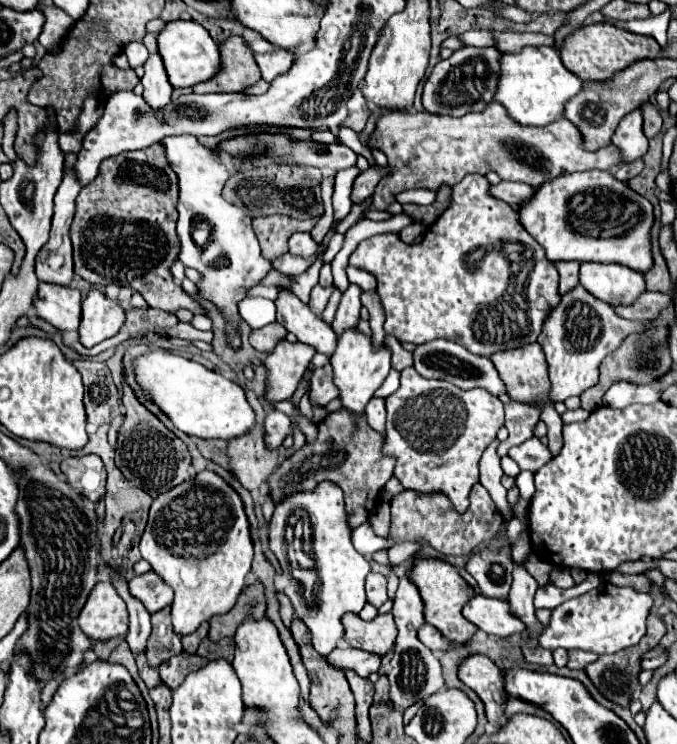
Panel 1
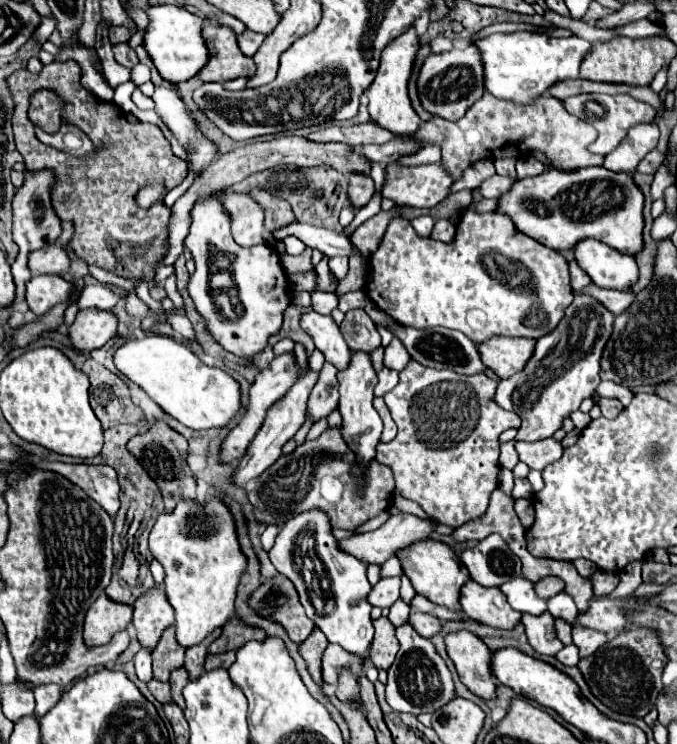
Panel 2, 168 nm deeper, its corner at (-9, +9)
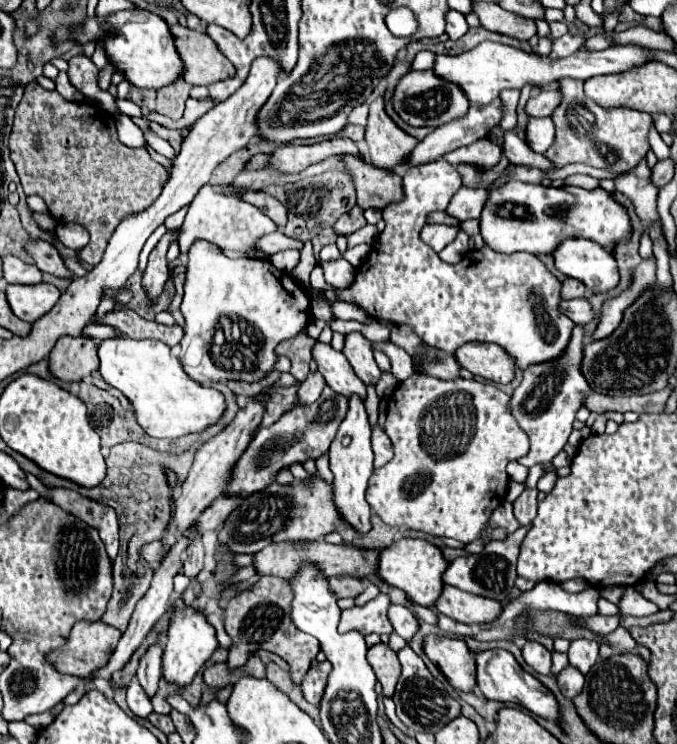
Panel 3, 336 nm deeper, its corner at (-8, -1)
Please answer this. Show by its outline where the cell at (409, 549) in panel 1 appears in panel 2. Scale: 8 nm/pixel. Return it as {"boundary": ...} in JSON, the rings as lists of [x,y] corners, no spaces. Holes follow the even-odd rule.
{"boundary":[[[392,555],[384,565],[382,565],[382,577],[392,577],[392,575],[402,575],[402,565],[396,555]]]}

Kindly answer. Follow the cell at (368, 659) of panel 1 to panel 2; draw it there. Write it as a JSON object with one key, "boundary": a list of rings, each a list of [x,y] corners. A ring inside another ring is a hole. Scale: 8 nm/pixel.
{"boundary":[[[328,645],[322,657],[324,683],[336,685],[336,673],[340,673],[340,669],[360,669],[360,661],[356,661],[352,653],[340,649],[340,645]]]}

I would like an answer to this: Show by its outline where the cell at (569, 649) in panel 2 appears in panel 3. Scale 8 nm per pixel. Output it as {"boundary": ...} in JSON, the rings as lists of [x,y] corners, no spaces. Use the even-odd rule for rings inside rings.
{"boundary":[[[567,667],[559,673],[557,677],[557,685],[561,689],[561,693],[567,697],[567,699],[575,699],[575,695],[579,695],[579,691],[583,691],[583,675],[579,671],[575,671],[575,667]]]}

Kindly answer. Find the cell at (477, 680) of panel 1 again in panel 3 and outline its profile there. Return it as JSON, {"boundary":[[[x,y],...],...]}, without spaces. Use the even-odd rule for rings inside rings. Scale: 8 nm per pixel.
{"boundary":[[[427,635],[423,651],[435,663],[455,691],[475,689],[475,659],[463,639],[447,635]]]}

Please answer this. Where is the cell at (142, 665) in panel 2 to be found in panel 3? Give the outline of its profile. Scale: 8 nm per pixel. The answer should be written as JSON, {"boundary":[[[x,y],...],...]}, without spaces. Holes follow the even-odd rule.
{"boundary":[[[131,683],[131,685],[127,687],[127,705],[129,705],[131,713],[133,713],[135,717],[139,717],[139,719],[147,719],[147,717],[151,715],[151,711],[153,711],[151,701],[147,699],[147,695],[145,695],[145,691],[139,687],[139,683]]]}

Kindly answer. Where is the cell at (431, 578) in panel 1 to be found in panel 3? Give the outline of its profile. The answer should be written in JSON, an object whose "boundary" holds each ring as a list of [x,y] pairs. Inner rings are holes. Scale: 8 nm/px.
{"boundary":[[[403,537],[399,541],[393,541],[387,549],[381,551],[379,575],[389,585],[403,589],[413,603],[423,605],[423,607],[433,607],[431,603],[435,603],[435,599],[439,597],[439,593],[443,589],[443,579],[441,579],[443,567],[447,567],[447,561],[443,559],[441,551],[435,545],[431,545],[429,541],[423,541],[423,539]]]}

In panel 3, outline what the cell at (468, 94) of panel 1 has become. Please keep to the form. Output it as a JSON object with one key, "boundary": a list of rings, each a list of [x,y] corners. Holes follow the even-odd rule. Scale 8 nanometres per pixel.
{"boundary":[[[409,71],[395,85],[393,109],[409,125],[439,127],[439,125],[445,125],[453,119],[463,117],[469,109],[469,103],[467,103],[467,97],[463,95],[463,91],[457,85],[439,79],[433,71]]]}

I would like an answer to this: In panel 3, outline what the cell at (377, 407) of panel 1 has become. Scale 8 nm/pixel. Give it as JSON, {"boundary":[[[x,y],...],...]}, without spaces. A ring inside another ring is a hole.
{"boundary":[[[379,425],[373,429],[371,443],[373,443],[373,453],[375,453],[375,467],[383,467],[393,457],[393,447],[387,433]]]}

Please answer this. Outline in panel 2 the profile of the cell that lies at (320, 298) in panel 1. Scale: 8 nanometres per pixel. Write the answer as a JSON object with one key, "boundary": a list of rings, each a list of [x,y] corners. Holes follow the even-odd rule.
{"boundary":[[[332,257],[328,265],[338,279],[344,279],[348,275],[348,259],[346,257]]]}

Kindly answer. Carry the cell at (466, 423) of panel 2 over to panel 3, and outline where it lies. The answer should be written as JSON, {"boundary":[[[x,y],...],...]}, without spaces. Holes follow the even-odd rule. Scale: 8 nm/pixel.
{"boundary":[[[413,373],[409,379],[399,383],[395,393],[391,395],[391,399],[387,403],[387,419],[385,419],[385,433],[389,435],[389,439],[393,443],[395,455],[387,465],[383,465],[381,469],[375,469],[371,479],[369,479],[367,503],[371,505],[371,509],[391,527],[407,527],[407,529],[423,531],[423,533],[437,535],[437,537],[451,537],[451,539],[457,539],[457,541],[461,541],[465,545],[479,539],[481,533],[487,529],[487,519],[491,517],[495,507],[499,507],[499,503],[503,503],[503,499],[505,499],[507,485],[509,485],[509,475],[505,471],[507,463],[515,461],[515,459],[521,459],[529,451],[529,439],[527,439],[525,431],[515,423],[515,417],[511,415],[509,407],[511,407],[511,401],[509,401],[507,393],[503,393],[501,389],[497,389],[491,383],[481,383],[481,381],[475,381],[475,379],[443,381],[443,379],[435,379],[431,375]]]}

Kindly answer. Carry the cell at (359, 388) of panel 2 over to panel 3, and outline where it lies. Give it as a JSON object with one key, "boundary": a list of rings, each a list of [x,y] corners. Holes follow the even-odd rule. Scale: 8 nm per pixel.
{"boundary":[[[357,395],[351,397],[347,417],[343,419],[343,423],[337,431],[335,441],[331,443],[329,467],[333,473],[333,503],[335,503],[335,509],[339,511],[341,519],[345,519],[359,533],[371,531],[371,521],[369,521],[371,519],[371,507],[367,507],[367,501],[365,501],[367,481],[373,473],[371,427],[369,427],[369,419],[367,419],[363,401]]]}

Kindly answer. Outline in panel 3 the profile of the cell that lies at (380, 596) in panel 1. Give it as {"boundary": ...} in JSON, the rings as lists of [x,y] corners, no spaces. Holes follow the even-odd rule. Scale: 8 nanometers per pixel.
{"boundary":[[[377,595],[373,601],[369,601],[363,607],[351,607],[341,613],[339,633],[347,631],[359,631],[361,635],[377,633],[377,635],[391,635],[393,627],[387,621],[387,607],[391,605],[387,595]]]}

